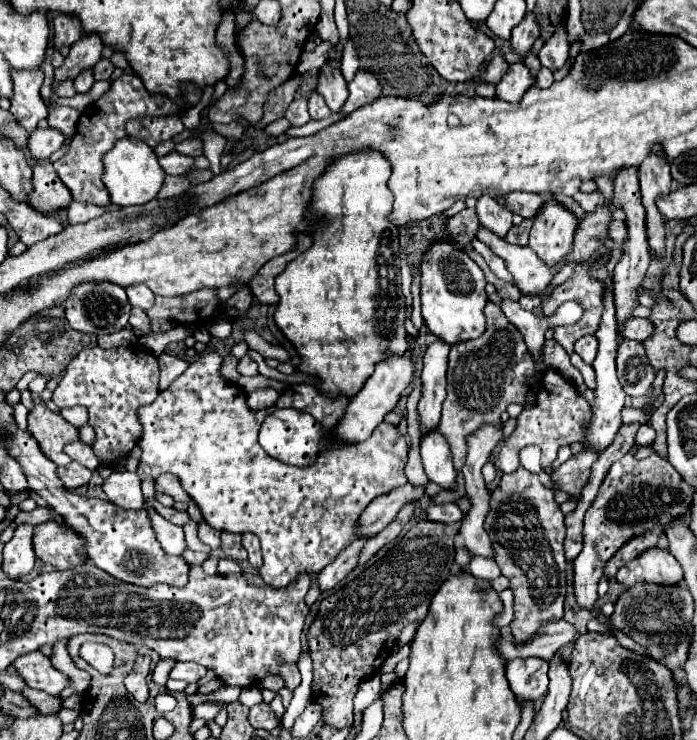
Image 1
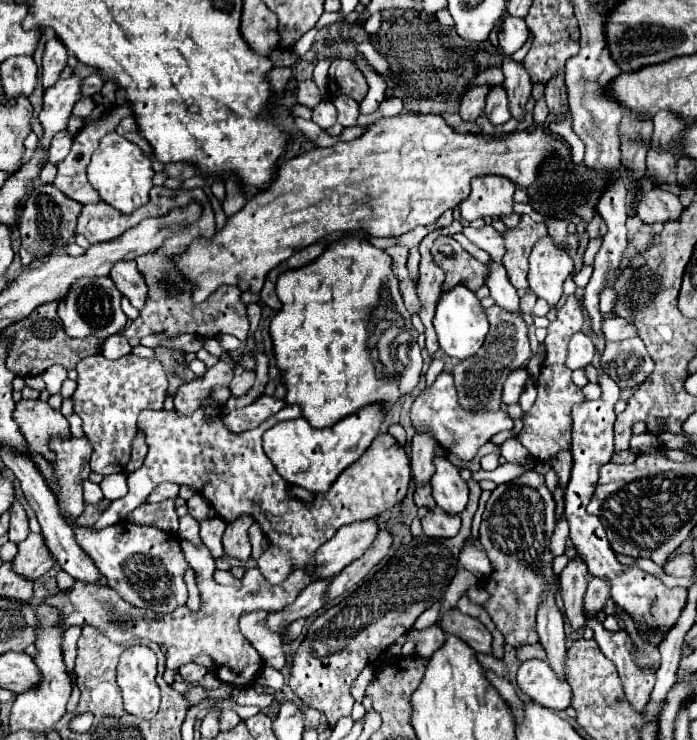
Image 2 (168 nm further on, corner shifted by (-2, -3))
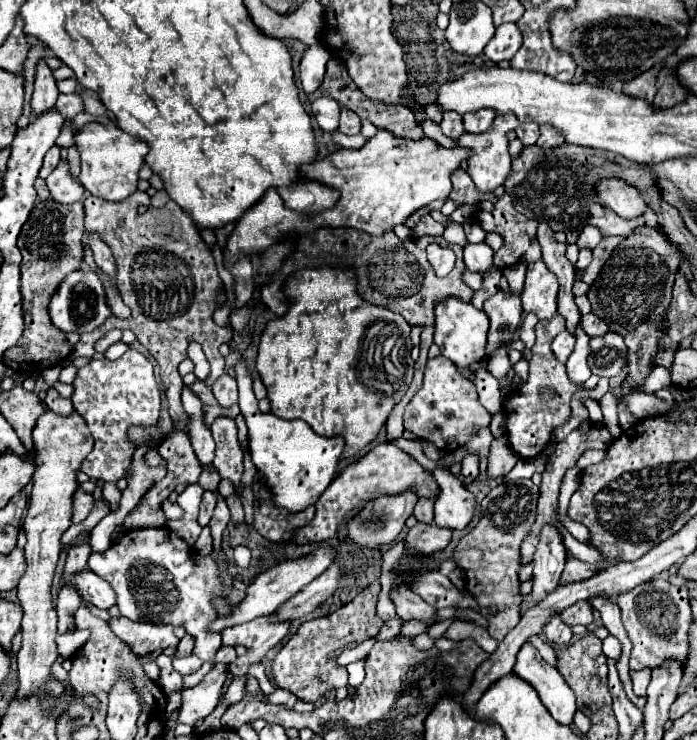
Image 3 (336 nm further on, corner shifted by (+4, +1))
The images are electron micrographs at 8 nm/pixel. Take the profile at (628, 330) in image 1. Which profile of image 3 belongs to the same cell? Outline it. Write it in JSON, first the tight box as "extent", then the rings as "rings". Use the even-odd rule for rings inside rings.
{"extent":[580,314,608,336],"rings":[[[594,314],[582,316],[582,318],[580,318],[580,326],[582,326],[582,330],[584,330],[588,336],[602,336],[602,334],[608,332],[606,322],[602,322],[602,320],[600,320],[598,316],[594,316]]]}

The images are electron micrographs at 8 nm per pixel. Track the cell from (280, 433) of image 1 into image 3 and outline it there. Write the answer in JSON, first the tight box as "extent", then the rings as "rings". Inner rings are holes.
{"extent":[236,360,344,512],"rings":[[[240,360],[236,364],[236,380],[240,392],[240,410],[248,424],[248,444],[250,456],[256,470],[264,476],[264,484],[272,494],[272,504],[288,512],[302,512],[316,504],[320,494],[334,480],[336,468],[340,464],[340,454],[344,450],[342,438],[318,436],[302,420],[280,420],[274,414],[262,414],[258,410],[258,400],[252,390],[253,380]]]}

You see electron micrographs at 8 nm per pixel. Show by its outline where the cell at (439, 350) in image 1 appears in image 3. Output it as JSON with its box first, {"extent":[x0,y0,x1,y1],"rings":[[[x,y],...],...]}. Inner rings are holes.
{"extent":[346,492,418,548],"rings":[[[402,492],[402,494],[394,494],[394,496],[382,496],[382,498],[374,498],[370,502],[364,502],[362,508],[358,510],[356,516],[352,516],[350,520],[346,520],[346,528],[348,528],[348,538],[358,544],[360,548],[382,548],[392,544],[398,534],[404,528],[404,522],[412,516],[412,510],[416,506],[418,498],[414,492]]]}

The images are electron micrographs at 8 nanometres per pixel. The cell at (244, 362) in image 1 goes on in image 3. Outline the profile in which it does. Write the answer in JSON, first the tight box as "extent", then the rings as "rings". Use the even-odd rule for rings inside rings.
{"extent":[212,374,238,408],"rings":[[[222,374],[222,376],[214,382],[212,392],[214,392],[214,396],[216,396],[216,400],[218,400],[218,404],[220,404],[222,408],[230,408],[230,406],[234,406],[234,404],[238,402],[236,380],[234,380],[232,376],[228,376],[228,374]]]}

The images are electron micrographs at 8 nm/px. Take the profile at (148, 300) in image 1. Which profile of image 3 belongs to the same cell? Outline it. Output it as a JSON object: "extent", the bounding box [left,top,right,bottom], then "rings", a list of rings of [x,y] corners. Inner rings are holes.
{"extent":[86,234,116,276],"rings":[[[90,234],[86,236],[86,244],[90,246],[90,250],[94,252],[94,262],[108,274],[108,276],[116,276],[116,266],[114,266],[114,256],[112,250],[106,246],[106,242],[102,242],[102,238],[98,234]]]}

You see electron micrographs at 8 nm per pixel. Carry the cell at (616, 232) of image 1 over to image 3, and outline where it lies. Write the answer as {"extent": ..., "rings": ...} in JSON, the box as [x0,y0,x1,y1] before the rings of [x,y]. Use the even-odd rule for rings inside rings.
{"extent":[576,226,602,250],"rings":[[[584,226],[582,232],[578,234],[578,240],[576,240],[576,246],[578,248],[590,248],[594,250],[602,240],[602,234],[594,228],[594,226]]]}

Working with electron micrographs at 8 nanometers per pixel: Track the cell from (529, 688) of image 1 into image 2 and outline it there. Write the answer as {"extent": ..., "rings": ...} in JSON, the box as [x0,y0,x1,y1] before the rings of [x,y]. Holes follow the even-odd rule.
{"extent":[516,660,572,710],"rings":[[[544,660],[522,662],[522,666],[518,668],[516,682],[524,694],[528,694],[534,702],[546,708],[564,710],[570,706],[572,690],[568,682],[560,682],[554,670]]]}

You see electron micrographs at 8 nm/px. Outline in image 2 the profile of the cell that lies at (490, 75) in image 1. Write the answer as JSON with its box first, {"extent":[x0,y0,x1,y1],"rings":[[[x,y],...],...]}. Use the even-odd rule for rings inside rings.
{"extent":[460,84,492,120],"rings":[[[482,84],[482,86],[472,86],[460,102],[460,116],[462,120],[476,120],[480,116],[480,112],[484,110],[484,102],[488,96],[488,90],[492,86],[490,84]]]}

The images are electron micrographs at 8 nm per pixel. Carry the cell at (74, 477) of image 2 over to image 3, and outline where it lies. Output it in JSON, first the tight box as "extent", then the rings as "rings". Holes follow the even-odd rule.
{"extent":[18,410,92,698],"rings":[[[52,410],[40,414],[34,426],[34,446],[36,446],[36,472],[34,472],[34,488],[30,506],[24,520],[24,532],[28,544],[24,548],[26,558],[26,574],[22,574],[18,584],[18,600],[22,606],[22,648],[18,652],[18,694],[20,698],[36,692],[44,682],[52,676],[52,664],[58,658],[56,652],[56,610],[52,606],[50,586],[54,578],[54,568],[60,556],[60,536],[72,524],[72,496],[78,488],[76,474],[80,472],[82,460],[92,450],[92,434],[86,426],[86,420],[74,410],[68,416],[60,416]]]}

